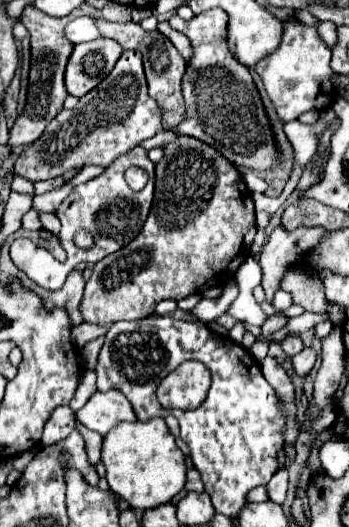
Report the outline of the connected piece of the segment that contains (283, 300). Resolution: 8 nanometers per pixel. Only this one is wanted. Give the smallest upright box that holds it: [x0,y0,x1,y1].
[273,289,293,311]

